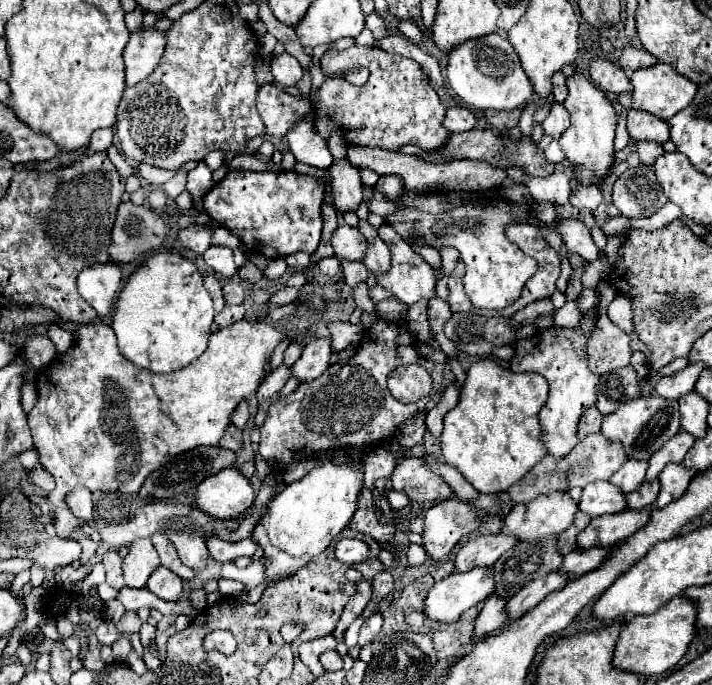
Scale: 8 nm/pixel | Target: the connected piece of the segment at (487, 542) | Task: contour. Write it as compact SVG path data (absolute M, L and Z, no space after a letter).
M478 535L458 551L456 571L468 571L472 567L490 567L502 553L506 553L516 543L518 539L514 539L514 535Z

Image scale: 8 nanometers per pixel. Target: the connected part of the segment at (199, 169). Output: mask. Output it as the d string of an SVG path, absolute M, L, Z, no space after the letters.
M198 161L198 165L192 171L188 171L186 189L194 195L194 199L198 199L210 187L212 187L212 171L208 169L208 165L204 161Z

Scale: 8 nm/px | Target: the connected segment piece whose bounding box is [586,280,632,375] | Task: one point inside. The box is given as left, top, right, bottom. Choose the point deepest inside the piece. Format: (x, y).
(609, 348)

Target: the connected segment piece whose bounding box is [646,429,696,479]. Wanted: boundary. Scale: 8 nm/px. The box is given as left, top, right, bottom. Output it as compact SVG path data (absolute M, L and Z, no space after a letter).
M678 431L678 435L674 435L672 439L668 439L668 443L664 443L652 457L650 457L650 467L646 473L646 479L654 479L662 473L662 469L674 461L674 463L682 463L688 449L692 447L696 439L688 433L688 431Z

